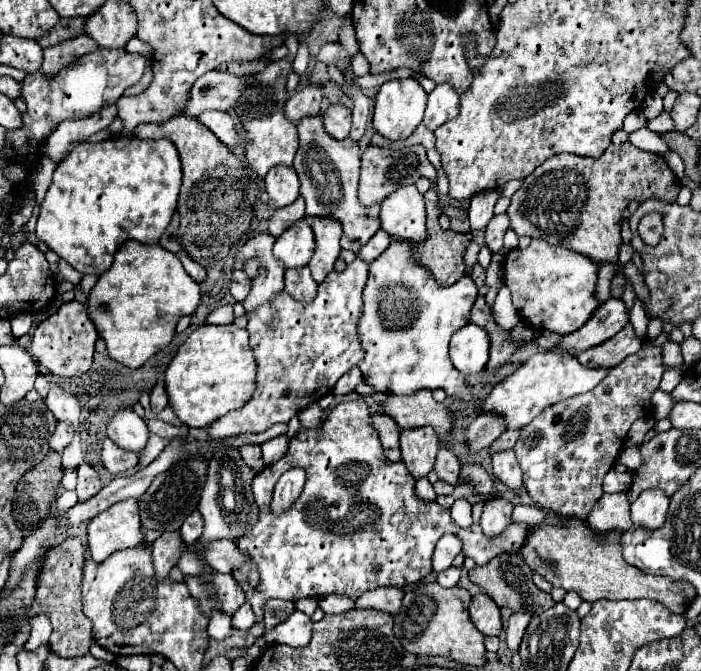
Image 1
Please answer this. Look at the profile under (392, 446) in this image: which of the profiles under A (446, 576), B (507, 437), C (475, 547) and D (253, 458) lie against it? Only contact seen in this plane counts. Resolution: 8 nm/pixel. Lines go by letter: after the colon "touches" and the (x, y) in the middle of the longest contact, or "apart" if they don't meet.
A: apart
B: apart
C: touches (380, 441)
D: apart

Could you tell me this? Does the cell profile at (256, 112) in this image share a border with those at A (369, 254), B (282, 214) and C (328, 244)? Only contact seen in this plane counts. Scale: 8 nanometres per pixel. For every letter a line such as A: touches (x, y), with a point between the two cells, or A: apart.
A: apart
B: apart
C: apart

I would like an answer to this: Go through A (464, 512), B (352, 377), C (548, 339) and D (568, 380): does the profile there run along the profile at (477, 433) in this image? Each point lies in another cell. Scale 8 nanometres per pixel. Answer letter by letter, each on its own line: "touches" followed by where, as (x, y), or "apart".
A: apart
B: apart
C: apart
D: touches (497, 415)

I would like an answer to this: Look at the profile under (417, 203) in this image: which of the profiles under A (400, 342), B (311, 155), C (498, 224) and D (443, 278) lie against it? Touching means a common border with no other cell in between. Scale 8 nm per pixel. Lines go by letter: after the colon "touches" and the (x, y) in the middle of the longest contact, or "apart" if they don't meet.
A: touches (402, 240)
B: touches (379, 214)
C: apart
D: touches (426, 221)

